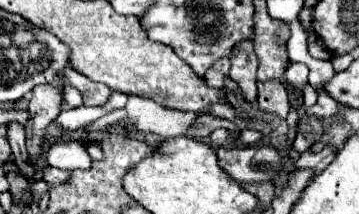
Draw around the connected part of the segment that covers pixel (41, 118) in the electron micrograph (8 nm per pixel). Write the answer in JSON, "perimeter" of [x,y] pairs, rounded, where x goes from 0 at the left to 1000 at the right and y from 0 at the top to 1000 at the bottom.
{"perimeter":[[[100,397],[100,416],[89,416],[89,463],[78,481],[84,565],[72,584],[72,687],[84,715],[84,762],[117,724],[117,640],[128,631],[128,593],[173,519],[173,472],[173,416],[162,397]]]}

